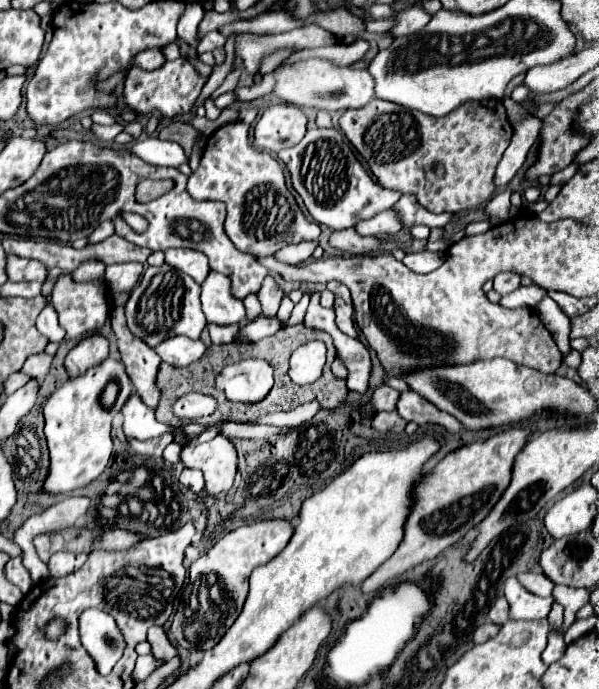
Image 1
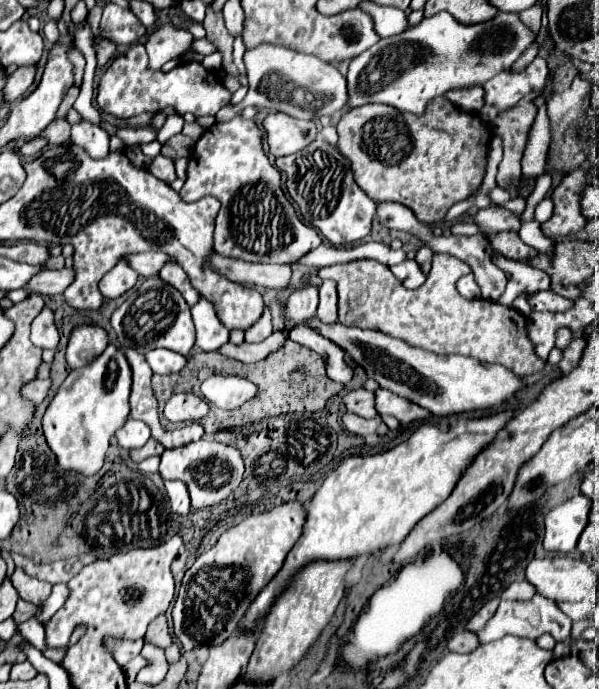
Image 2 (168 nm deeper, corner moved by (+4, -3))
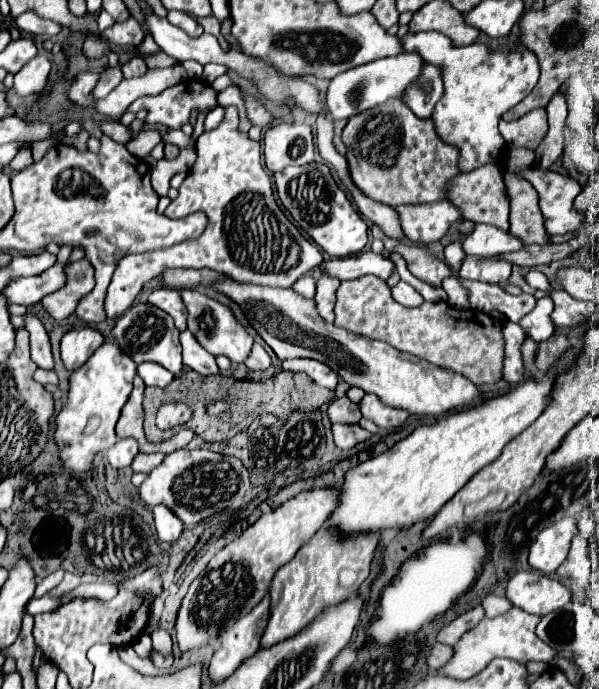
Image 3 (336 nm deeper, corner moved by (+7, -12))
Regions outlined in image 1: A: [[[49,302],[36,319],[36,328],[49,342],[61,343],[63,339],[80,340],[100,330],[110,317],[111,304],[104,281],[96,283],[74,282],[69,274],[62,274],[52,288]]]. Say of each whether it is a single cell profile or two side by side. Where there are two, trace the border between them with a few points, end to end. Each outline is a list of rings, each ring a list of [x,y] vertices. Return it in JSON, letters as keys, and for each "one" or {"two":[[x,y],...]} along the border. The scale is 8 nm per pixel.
{"A":{"two":[[49,301],[56,312],[58,323],[64,329],[66,338]]}}

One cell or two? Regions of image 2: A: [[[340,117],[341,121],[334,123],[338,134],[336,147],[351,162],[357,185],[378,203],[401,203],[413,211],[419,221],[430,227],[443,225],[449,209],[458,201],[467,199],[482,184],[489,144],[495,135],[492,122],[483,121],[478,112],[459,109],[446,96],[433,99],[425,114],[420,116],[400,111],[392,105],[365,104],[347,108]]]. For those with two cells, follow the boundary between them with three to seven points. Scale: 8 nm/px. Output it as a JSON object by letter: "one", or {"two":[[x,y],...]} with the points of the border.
{"A":"one"}

